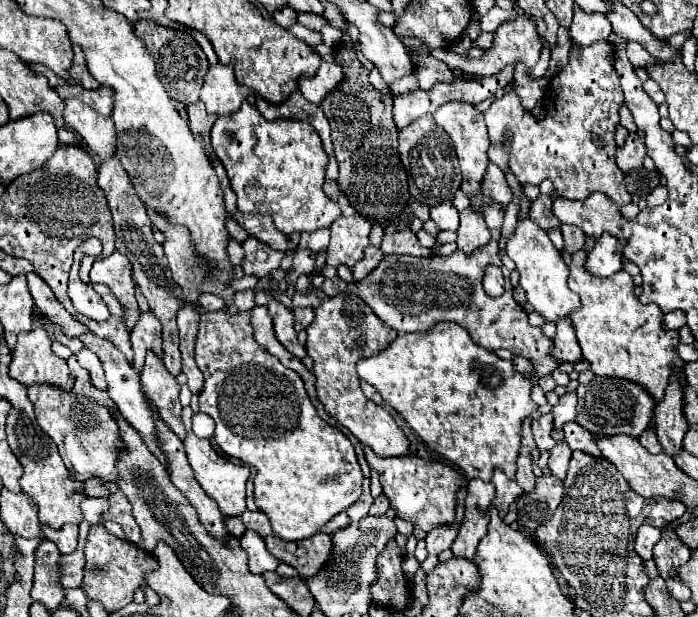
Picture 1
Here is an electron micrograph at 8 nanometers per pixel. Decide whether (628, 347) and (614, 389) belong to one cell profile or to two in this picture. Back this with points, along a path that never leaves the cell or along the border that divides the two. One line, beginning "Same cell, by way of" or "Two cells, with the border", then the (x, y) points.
Two cells, with the border (596, 376), (631, 380), (633, 383), (638, 383), (641, 387), (648, 390), (652, 394), (653, 399), (657, 401)

